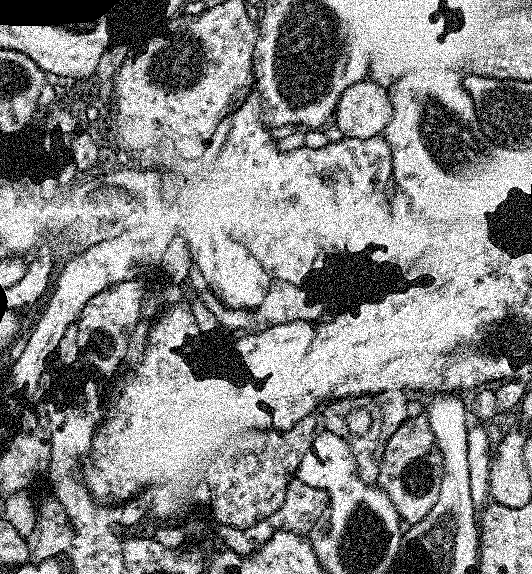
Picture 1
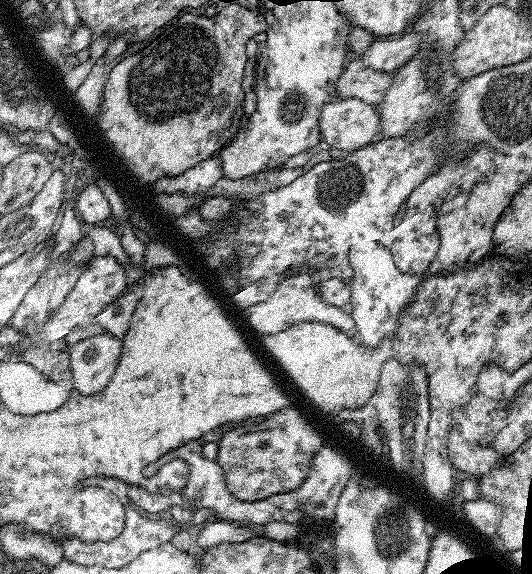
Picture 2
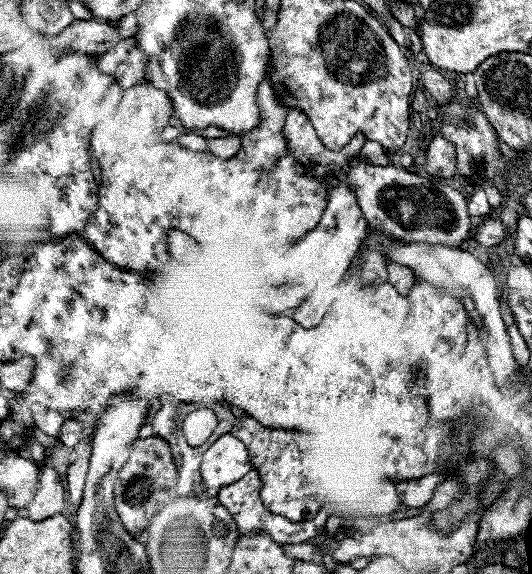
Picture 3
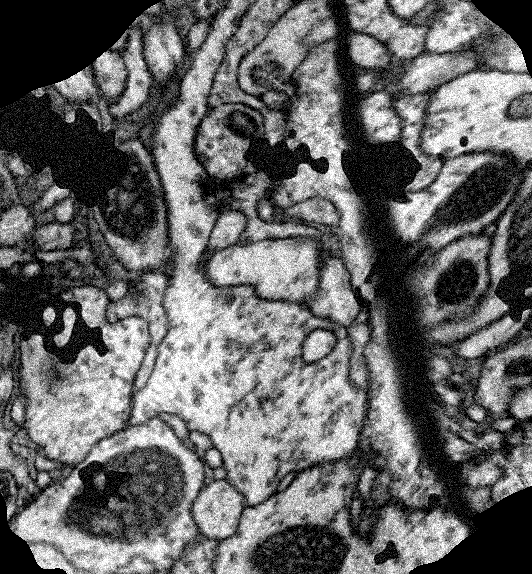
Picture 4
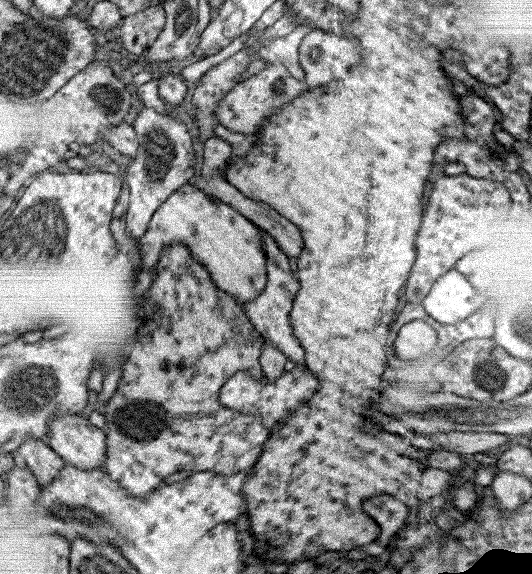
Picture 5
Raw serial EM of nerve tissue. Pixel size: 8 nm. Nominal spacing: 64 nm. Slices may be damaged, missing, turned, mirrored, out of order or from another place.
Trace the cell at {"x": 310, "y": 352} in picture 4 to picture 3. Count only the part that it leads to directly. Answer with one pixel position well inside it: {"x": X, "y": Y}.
{"x": 184, "y": 250}

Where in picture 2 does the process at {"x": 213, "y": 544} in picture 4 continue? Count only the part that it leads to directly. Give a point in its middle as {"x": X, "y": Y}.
{"x": 360, "y": 83}

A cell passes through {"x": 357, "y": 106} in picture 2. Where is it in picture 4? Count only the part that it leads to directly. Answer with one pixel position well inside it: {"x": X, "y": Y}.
{"x": 218, "y": 510}

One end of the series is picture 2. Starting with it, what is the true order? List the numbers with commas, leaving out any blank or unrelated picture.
2, 5, 3, 1, 4

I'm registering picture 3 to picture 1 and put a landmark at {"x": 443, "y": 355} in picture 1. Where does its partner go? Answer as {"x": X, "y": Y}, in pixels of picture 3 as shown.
{"x": 124, "y": 378}

